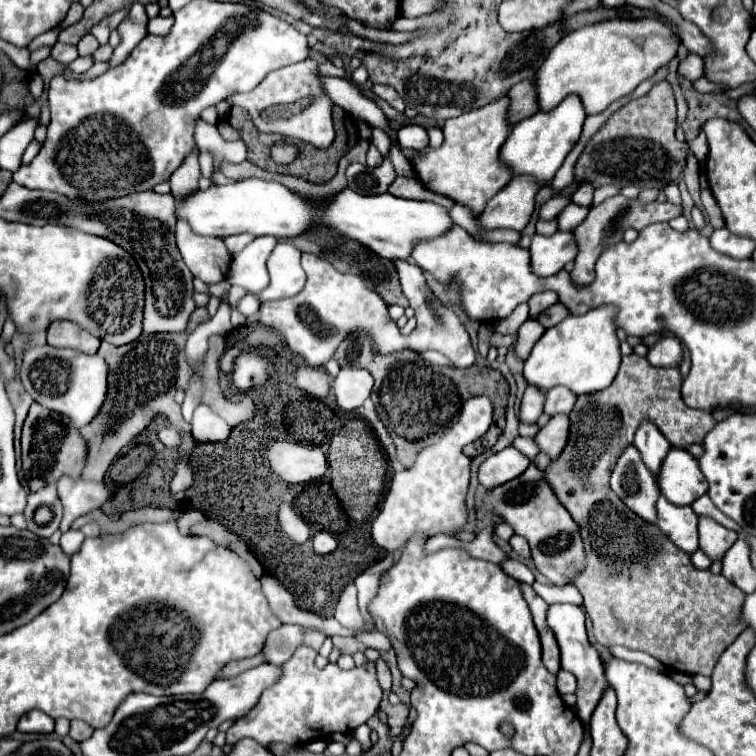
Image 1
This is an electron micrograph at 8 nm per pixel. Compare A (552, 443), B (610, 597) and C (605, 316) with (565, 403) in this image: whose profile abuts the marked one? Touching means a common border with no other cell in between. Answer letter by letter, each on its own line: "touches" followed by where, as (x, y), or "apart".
A: touches (560, 413)
B: touches (573, 405)
C: touches (565, 387)

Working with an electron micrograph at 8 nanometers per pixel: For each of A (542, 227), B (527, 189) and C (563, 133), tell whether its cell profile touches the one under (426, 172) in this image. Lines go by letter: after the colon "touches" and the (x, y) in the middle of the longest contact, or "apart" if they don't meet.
A: apart
B: touches (496, 193)
C: touches (499, 153)

